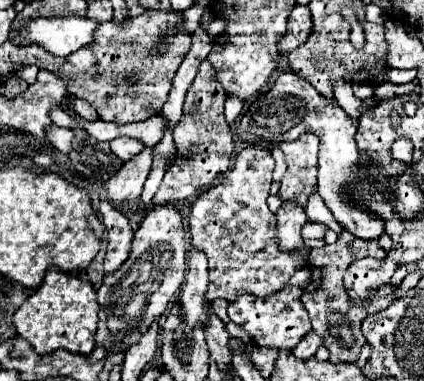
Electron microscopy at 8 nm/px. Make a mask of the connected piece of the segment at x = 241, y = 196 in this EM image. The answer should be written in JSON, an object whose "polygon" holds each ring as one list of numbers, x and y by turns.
{"polygon":[[244,148,234,168,220,186,214,186,198,196,190,210,190,234,196,250,204,252,210,268,208,300,232,298,240,294,254,294,268,298,280,290,288,278,306,266,308,250,282,252,276,242,276,216,270,212,266,198,272,184,274,158,266,148]]}

